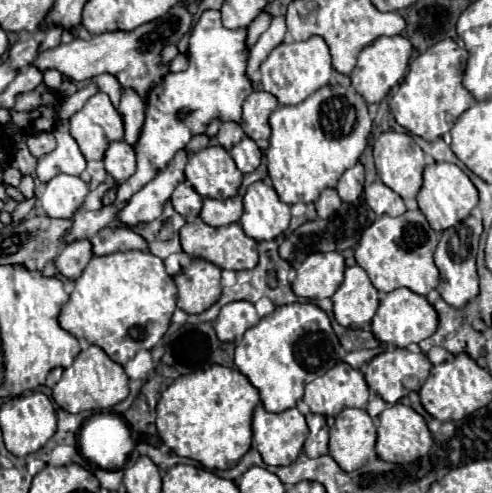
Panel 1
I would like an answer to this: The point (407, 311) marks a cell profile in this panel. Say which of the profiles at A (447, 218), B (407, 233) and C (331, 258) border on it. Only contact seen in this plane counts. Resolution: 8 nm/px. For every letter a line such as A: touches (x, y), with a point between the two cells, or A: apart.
A: apart
B: touches (407, 289)
C: apart

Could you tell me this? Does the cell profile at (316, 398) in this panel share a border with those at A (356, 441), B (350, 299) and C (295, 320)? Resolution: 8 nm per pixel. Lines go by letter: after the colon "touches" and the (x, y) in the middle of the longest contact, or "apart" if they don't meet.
A: touches (348, 407)
B: apart
C: touches (315, 378)

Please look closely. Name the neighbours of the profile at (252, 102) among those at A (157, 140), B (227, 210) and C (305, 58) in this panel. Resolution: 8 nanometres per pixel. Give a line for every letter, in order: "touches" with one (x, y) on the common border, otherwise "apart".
A: touches (242, 105)
B: apart
C: touches (271, 95)

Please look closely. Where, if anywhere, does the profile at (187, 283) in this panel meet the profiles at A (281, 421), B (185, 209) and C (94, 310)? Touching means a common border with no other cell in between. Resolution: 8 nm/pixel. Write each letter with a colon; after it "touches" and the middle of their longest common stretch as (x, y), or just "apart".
A: apart
B: apart
C: touches (176, 291)

